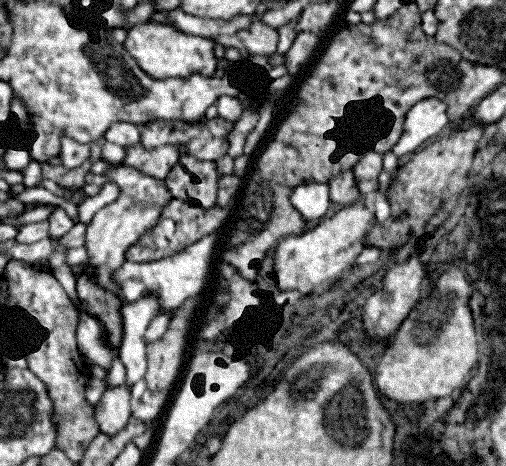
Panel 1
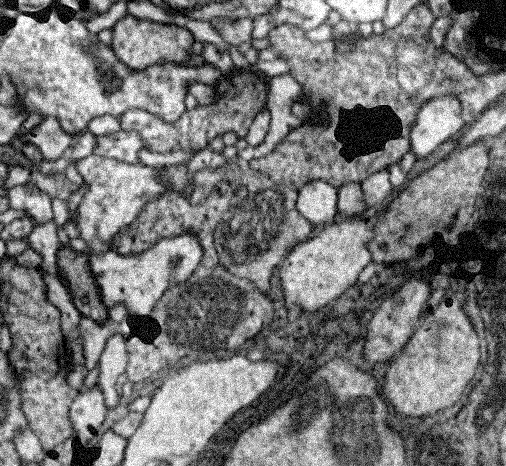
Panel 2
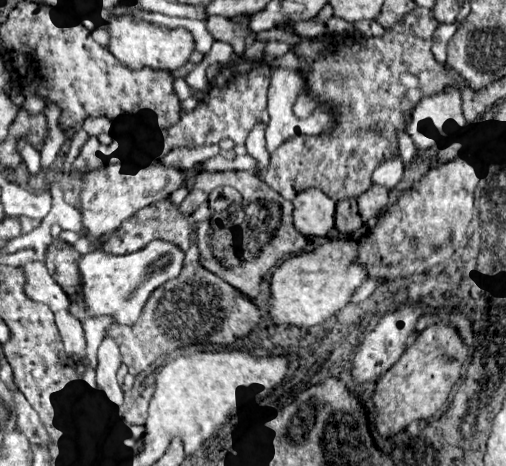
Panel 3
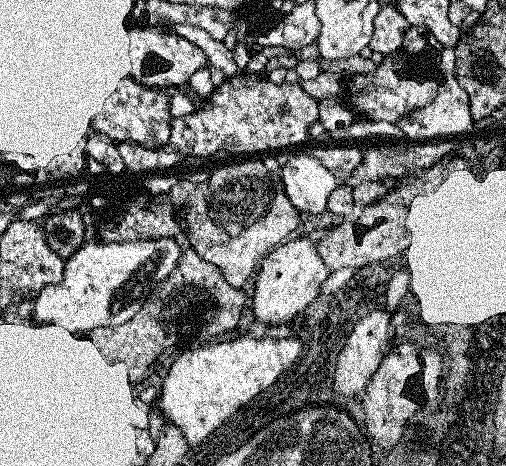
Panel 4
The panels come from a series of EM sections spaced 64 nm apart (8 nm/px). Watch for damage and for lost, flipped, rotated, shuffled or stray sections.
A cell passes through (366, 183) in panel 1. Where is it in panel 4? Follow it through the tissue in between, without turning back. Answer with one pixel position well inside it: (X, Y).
(366, 193)

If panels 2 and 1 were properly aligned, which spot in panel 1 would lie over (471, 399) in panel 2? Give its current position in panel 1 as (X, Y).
(460, 394)

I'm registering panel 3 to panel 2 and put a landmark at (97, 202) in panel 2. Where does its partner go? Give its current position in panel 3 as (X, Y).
(92, 204)

